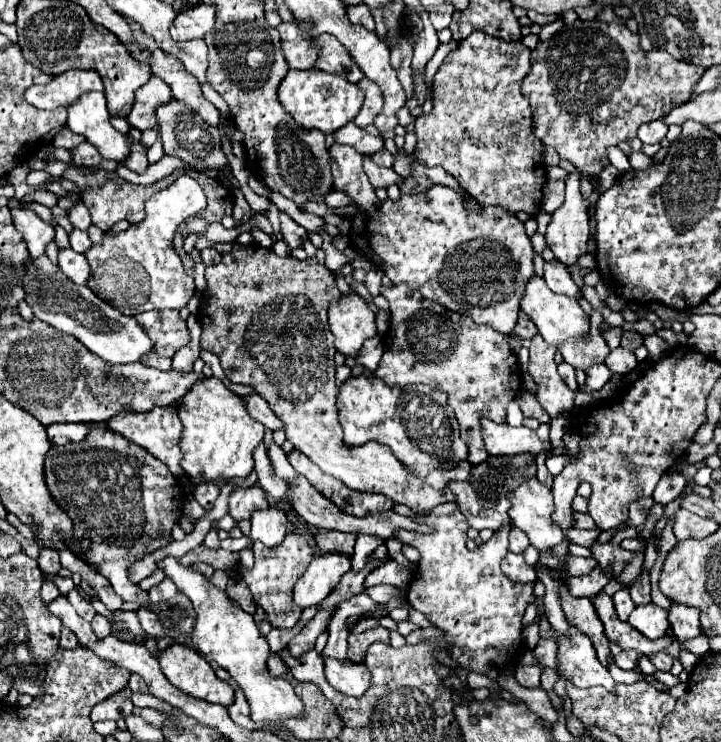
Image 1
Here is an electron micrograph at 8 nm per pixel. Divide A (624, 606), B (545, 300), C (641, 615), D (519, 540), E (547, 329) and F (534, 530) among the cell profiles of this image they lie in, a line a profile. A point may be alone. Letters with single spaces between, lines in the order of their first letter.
A
B E
C
D
F

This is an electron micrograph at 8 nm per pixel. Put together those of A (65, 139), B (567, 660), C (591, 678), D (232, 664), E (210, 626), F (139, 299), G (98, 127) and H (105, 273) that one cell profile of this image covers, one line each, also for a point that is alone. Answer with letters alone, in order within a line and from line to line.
A
B C
D E
F H
G

